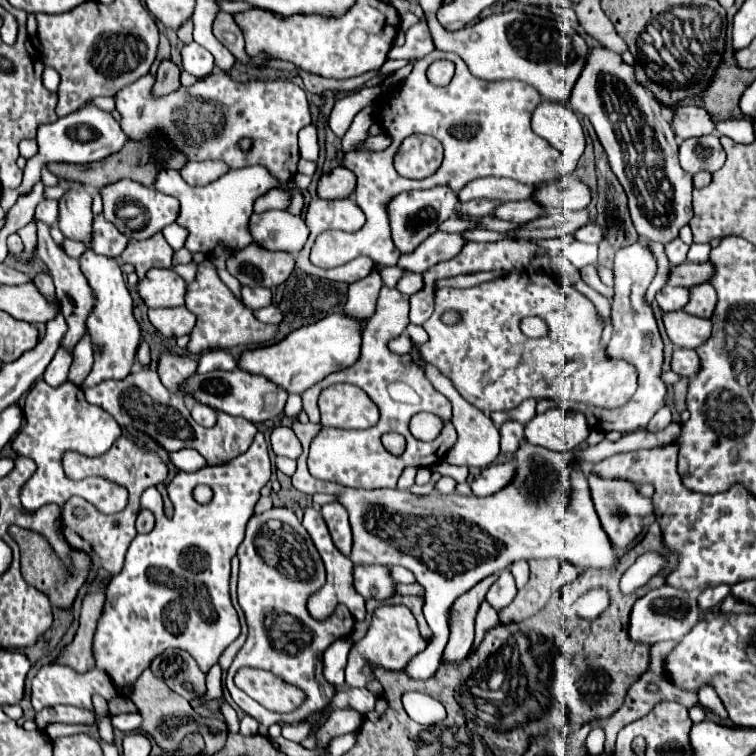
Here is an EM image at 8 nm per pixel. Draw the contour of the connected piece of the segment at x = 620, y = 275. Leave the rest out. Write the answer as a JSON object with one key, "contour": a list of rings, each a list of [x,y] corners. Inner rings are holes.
{"contour":[[[636,241],[628,247],[622,247],[614,255],[614,303],[612,303],[612,337],[606,345],[606,355],[610,359],[622,359],[632,363],[638,369],[638,391],[634,397],[618,409],[600,409],[600,407],[578,407],[592,429],[596,431],[636,431],[638,427],[644,427],[644,423],[650,421],[650,417],[664,405],[666,385],[660,381],[660,367],[662,367],[662,339],[658,333],[656,319],[652,315],[652,309],[644,303],[644,293],[650,285],[650,281],[656,275],[656,257],[652,251]]]}

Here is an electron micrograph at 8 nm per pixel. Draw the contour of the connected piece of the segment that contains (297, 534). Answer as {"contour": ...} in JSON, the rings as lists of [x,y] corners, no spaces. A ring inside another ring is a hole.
{"contour":[[[272,507],[262,515],[254,515],[248,521],[246,539],[238,549],[238,559],[240,559],[238,603],[246,617],[248,639],[236,653],[226,673],[226,687],[234,703],[240,709],[244,709],[250,717],[254,717],[260,723],[260,733],[266,735],[268,727],[274,723],[296,723],[308,717],[308,713],[324,711],[330,705],[336,691],[322,677],[322,653],[330,643],[352,633],[354,623],[348,609],[336,609],[336,613],[322,623],[314,621],[308,615],[306,599],[324,585],[326,571],[308,531],[302,527],[302,523],[292,511],[286,509],[280,511]],[[240,667],[256,667],[274,673],[286,683],[302,689],[306,693],[304,703],[290,713],[266,711],[260,703],[244,695],[234,685],[232,677]]]}

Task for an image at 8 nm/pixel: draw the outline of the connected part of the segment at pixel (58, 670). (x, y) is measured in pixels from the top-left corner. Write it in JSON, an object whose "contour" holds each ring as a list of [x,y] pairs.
{"contour":[[[44,665],[36,677],[32,679],[32,705],[36,711],[44,709],[44,707],[50,707],[50,705],[74,705],[74,707],[80,707],[80,709],[86,709],[86,711],[94,711],[94,705],[92,705],[92,695],[98,693],[102,695],[104,699],[114,699],[116,697],[116,689],[114,685],[108,681],[106,673],[100,673],[98,669],[90,669],[88,673],[76,673],[64,665]]]}

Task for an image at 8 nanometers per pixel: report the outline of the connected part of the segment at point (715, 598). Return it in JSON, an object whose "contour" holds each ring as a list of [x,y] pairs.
{"contour":[[[728,585],[708,587],[708,589],[704,589],[704,593],[698,595],[698,607],[702,611],[706,611],[710,607],[716,607],[716,605],[720,605],[728,597],[728,593],[730,593],[730,587]]]}

